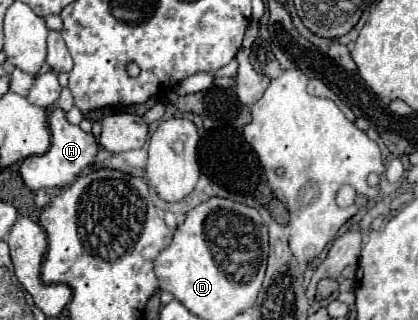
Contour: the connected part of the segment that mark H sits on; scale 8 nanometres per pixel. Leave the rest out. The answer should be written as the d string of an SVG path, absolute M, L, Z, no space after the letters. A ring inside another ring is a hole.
M53 108L49 112L49 130L51 130L51 148L41 156L29 156L23 160L19 172L27 188L39 190L39 188L63 188L73 184L83 170L87 170L95 156L97 156L97 140L91 132L83 132L79 126L71 124L67 120L65 110Z

